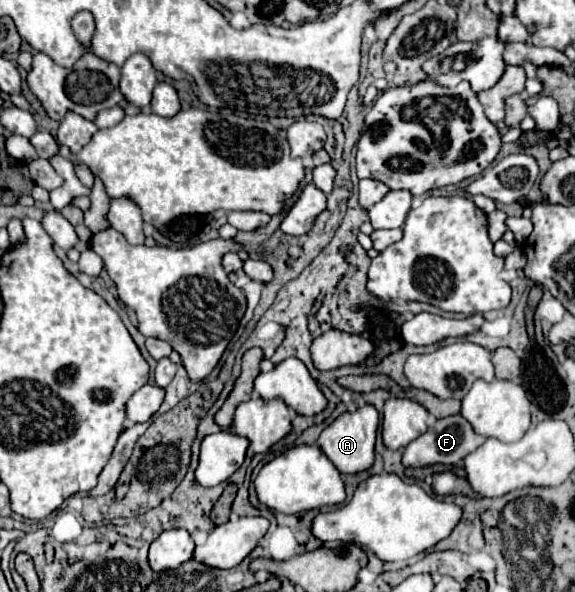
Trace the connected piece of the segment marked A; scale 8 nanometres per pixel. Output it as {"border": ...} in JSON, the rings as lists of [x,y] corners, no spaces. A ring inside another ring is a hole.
{"border":[[[363,405],[363,407],[355,409],[353,413],[349,413],[349,411],[341,413],[331,425],[327,425],[317,439],[317,445],[323,449],[323,453],[333,461],[333,465],[341,473],[359,473],[373,465],[377,427],[379,427],[377,409],[373,405]]]}

